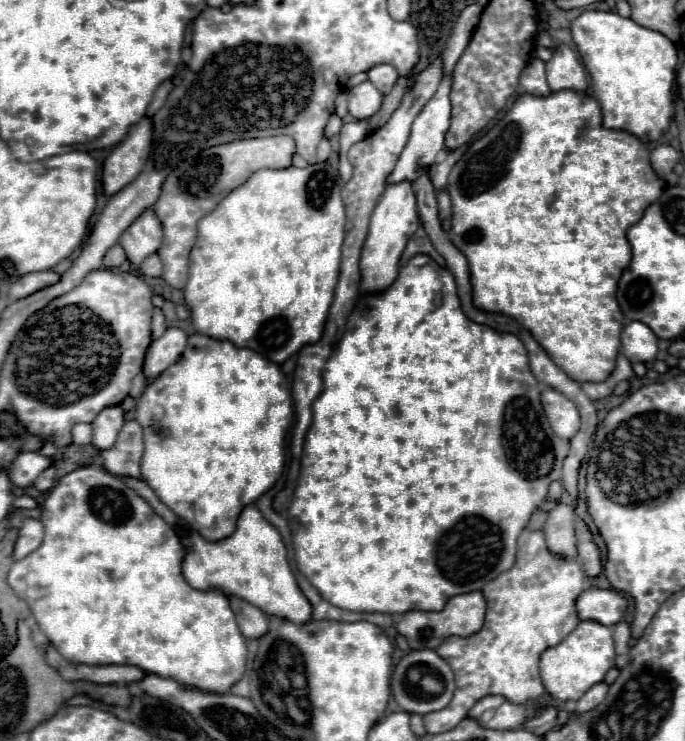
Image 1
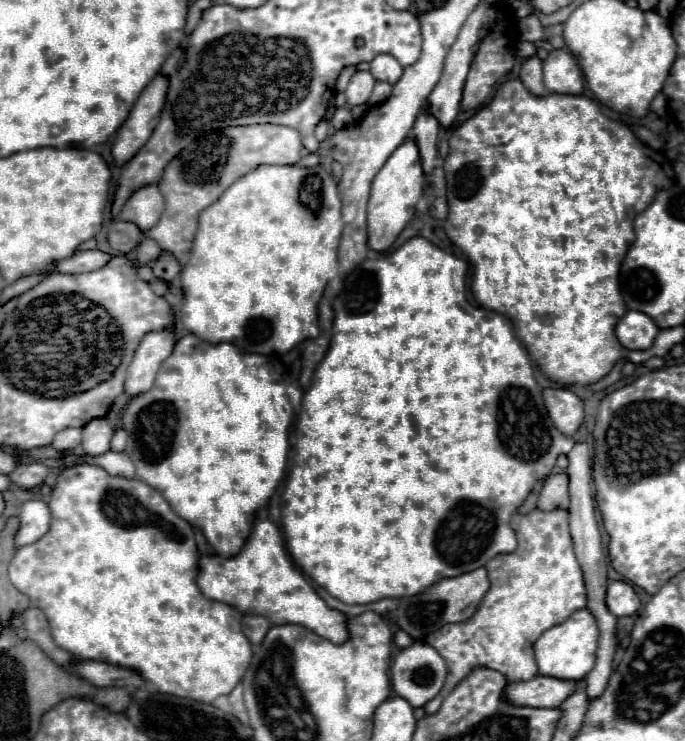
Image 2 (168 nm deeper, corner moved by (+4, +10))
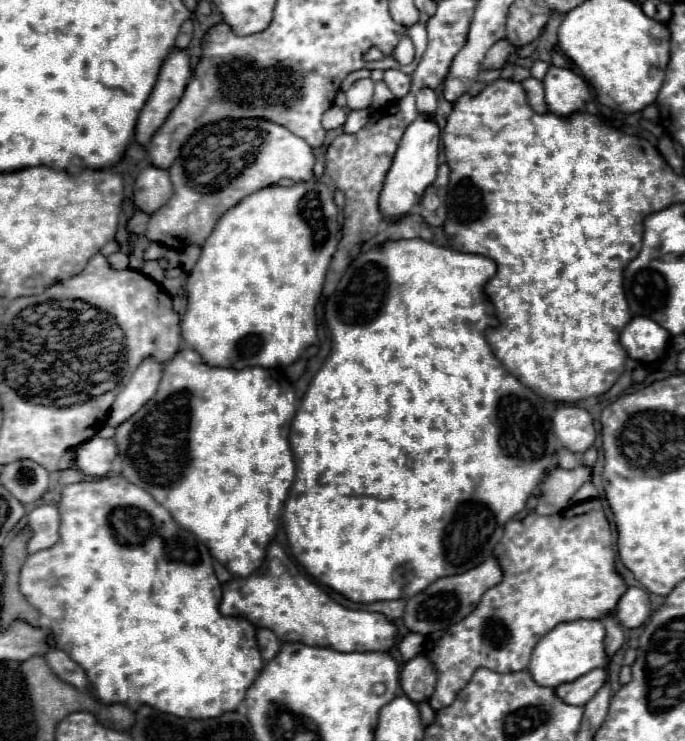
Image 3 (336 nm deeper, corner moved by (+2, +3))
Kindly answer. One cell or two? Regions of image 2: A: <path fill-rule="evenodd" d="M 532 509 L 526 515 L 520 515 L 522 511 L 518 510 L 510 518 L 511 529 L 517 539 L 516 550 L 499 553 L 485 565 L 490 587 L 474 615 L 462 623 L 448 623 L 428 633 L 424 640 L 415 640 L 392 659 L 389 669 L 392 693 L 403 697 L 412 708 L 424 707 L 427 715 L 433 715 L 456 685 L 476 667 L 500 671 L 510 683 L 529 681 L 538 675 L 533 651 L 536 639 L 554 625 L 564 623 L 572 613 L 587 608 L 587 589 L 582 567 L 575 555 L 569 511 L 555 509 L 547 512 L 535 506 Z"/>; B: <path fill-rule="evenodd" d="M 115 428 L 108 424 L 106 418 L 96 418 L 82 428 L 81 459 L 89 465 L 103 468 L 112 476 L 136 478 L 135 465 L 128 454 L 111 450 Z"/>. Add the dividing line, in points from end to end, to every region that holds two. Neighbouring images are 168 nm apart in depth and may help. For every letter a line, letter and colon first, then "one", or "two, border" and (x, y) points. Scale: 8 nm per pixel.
A: two, border (422, 640), (435, 650), (447, 666), (447, 675), (439, 693), (423, 706)
B: two, border (111, 450), (95, 456), (82, 456)

